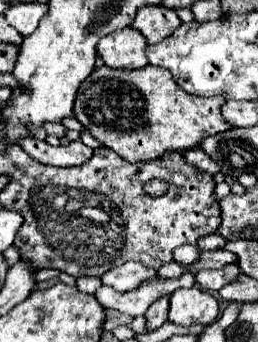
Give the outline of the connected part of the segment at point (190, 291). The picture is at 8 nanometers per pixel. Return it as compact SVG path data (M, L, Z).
M178 288L170 296L168 320L180 326L212 324L218 318L218 302L200 288Z

